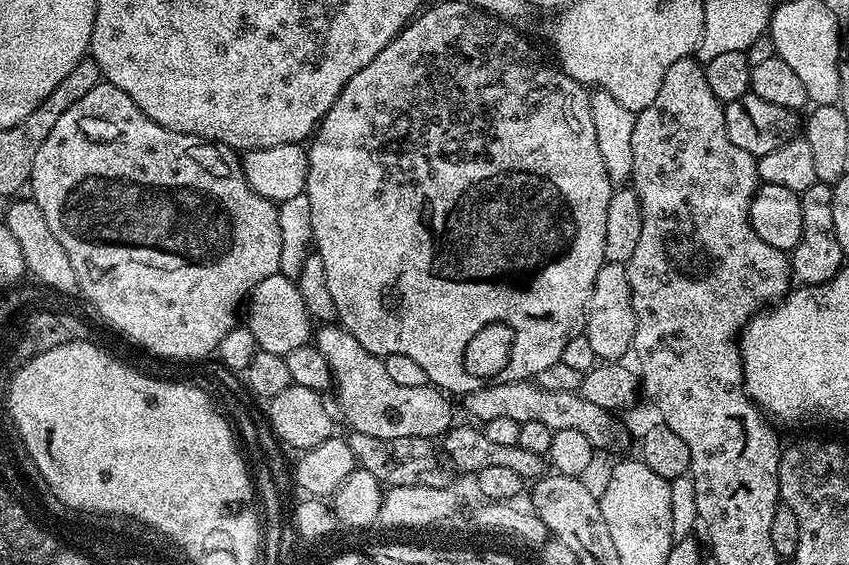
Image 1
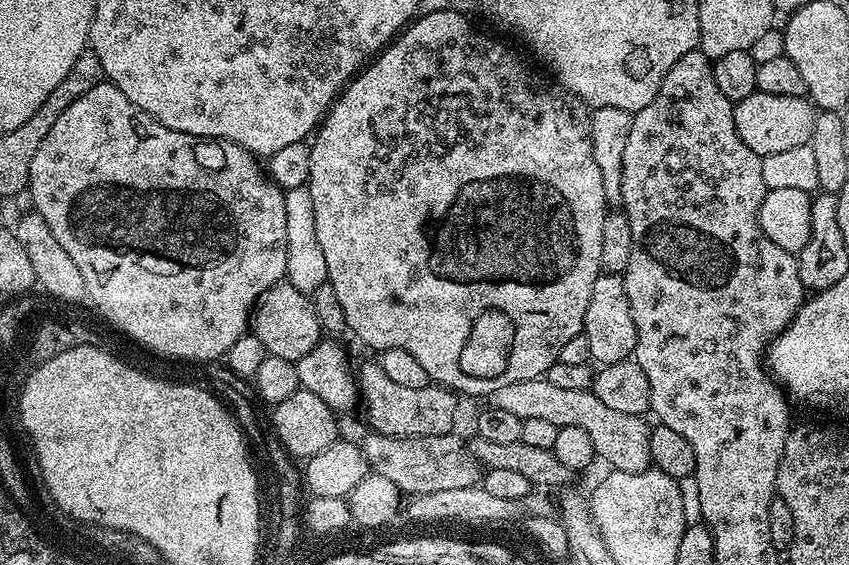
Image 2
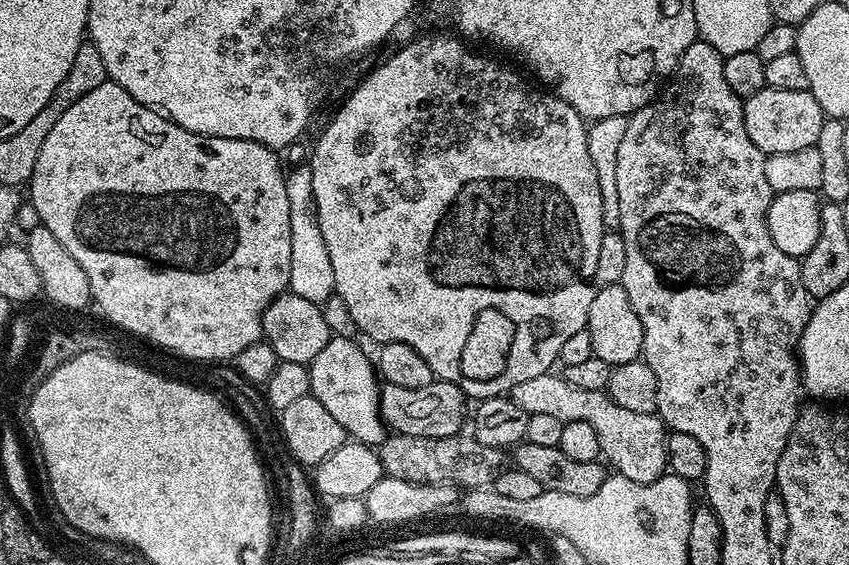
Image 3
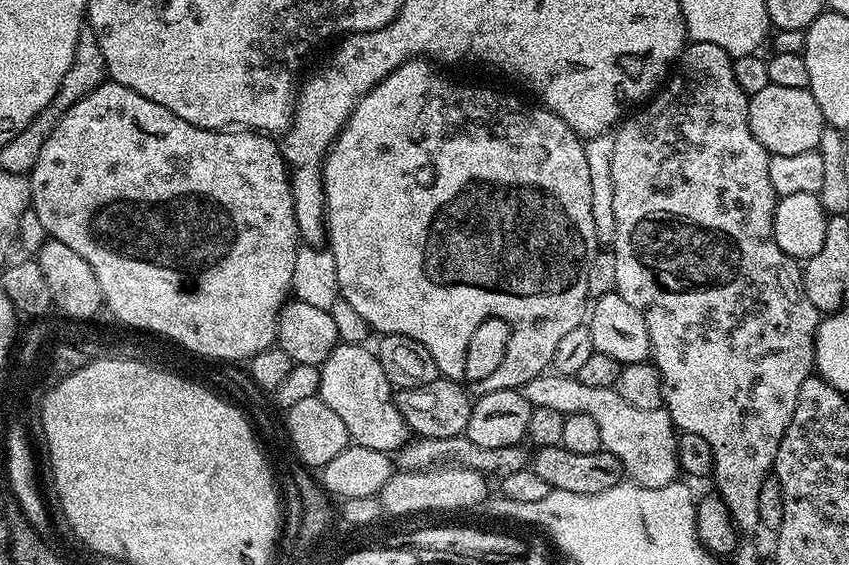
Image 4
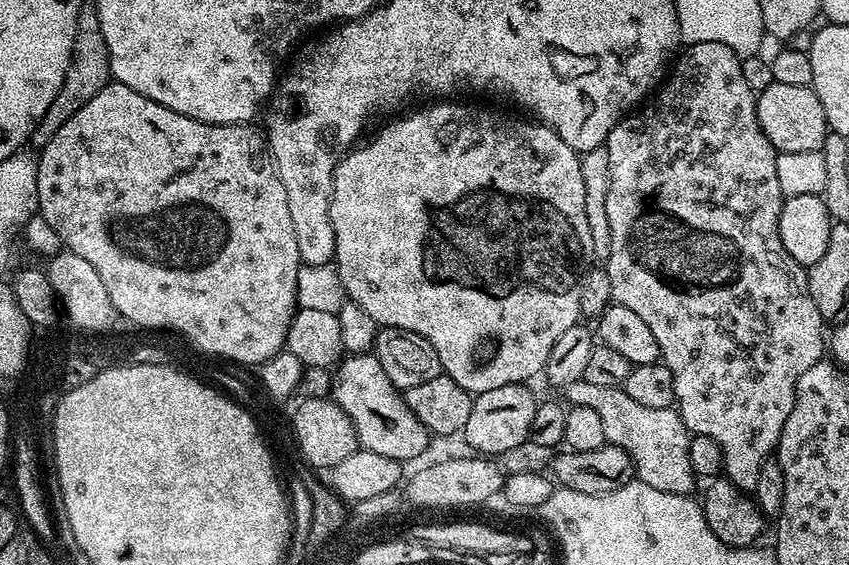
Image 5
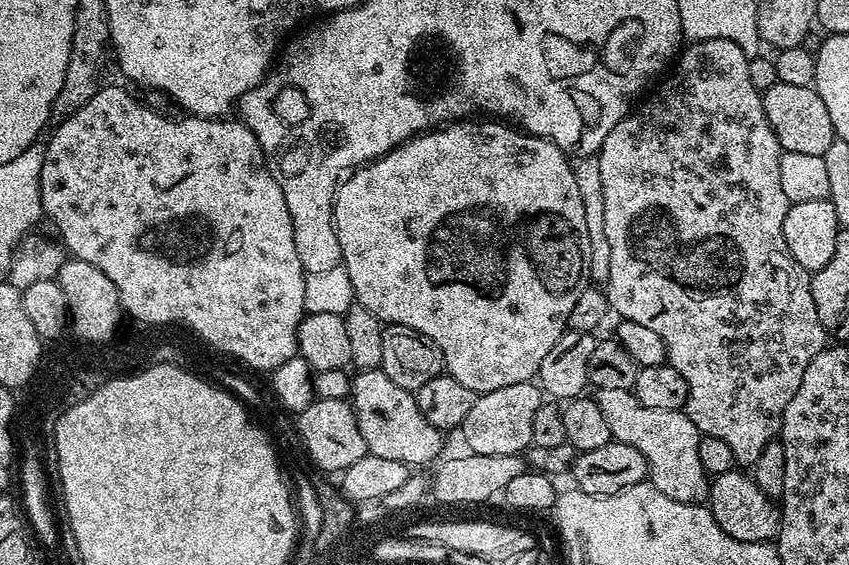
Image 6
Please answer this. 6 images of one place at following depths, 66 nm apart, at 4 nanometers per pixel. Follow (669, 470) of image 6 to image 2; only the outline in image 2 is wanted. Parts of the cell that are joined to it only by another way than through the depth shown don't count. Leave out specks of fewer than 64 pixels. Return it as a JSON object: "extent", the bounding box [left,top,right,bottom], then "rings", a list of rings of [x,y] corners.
{"extent":[490,378,652,472],"rings":[[[537,378],[534,380],[523,380],[522,382],[510,382],[510,386],[502,386],[498,390],[494,390],[490,393],[490,404],[491,407],[497,408],[498,410],[510,410],[512,414],[518,414],[520,420],[526,418],[543,418],[549,422],[554,422],[554,426],[561,428],[562,426],[578,426],[582,430],[586,430],[586,434],[590,434],[590,442],[594,442],[594,450],[596,451],[597,457],[602,461],[605,460],[609,465],[609,469],[618,472],[645,472],[645,470],[652,464],[652,447],[650,446],[650,438],[648,433],[650,431],[649,425],[644,425],[645,422],[641,417],[635,416],[634,414],[622,414],[618,410],[613,410],[610,406],[605,406],[600,399],[594,398],[594,394],[591,390],[565,390],[558,386],[553,386],[547,378]]]}

